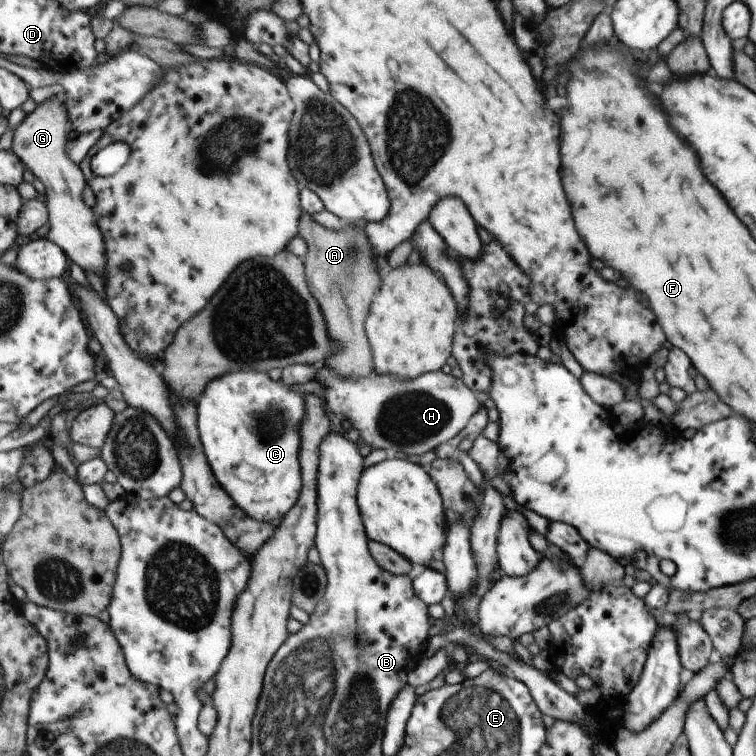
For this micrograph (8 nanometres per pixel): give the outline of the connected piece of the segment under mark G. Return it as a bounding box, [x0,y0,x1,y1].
[11,95,107,275]

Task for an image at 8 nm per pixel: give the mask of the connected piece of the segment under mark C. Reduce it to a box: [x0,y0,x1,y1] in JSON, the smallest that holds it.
[197,372,305,523]

